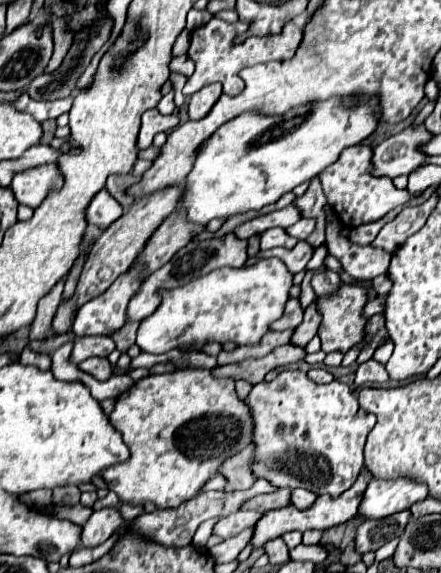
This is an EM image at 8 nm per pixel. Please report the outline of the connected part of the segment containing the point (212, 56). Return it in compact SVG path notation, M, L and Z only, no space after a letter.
M212 18L208 24L192 30L190 34L190 50L188 50L188 56L194 60L196 64L196 70L194 74L188 78L186 86L182 88L182 94L184 96L192 96L194 92L198 92L200 88L204 88L206 84L212 84L212 82L220 82L224 86L224 94L228 96L236 96L242 92L244 88L244 80L240 78L240 70L246 68L246 66L254 66L254 64L264 64L264 62L270 62L270 60L290 60L302 40L302 30L294 24L294 22L288 22L280 34L268 34L268 36L248 36L244 44L240 46L234 46L234 36L238 32L246 32L248 26L246 22L234 22L234 24L228 24L224 20L218 20L218 18Z

